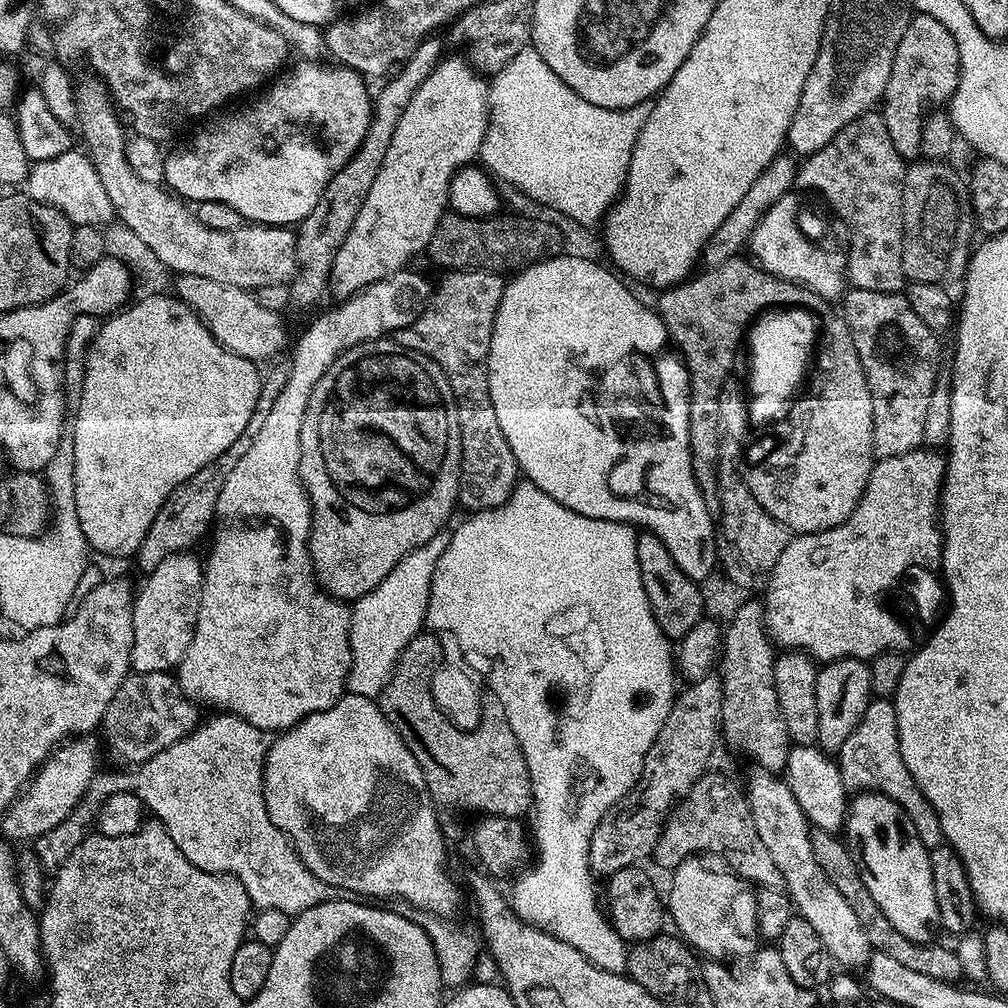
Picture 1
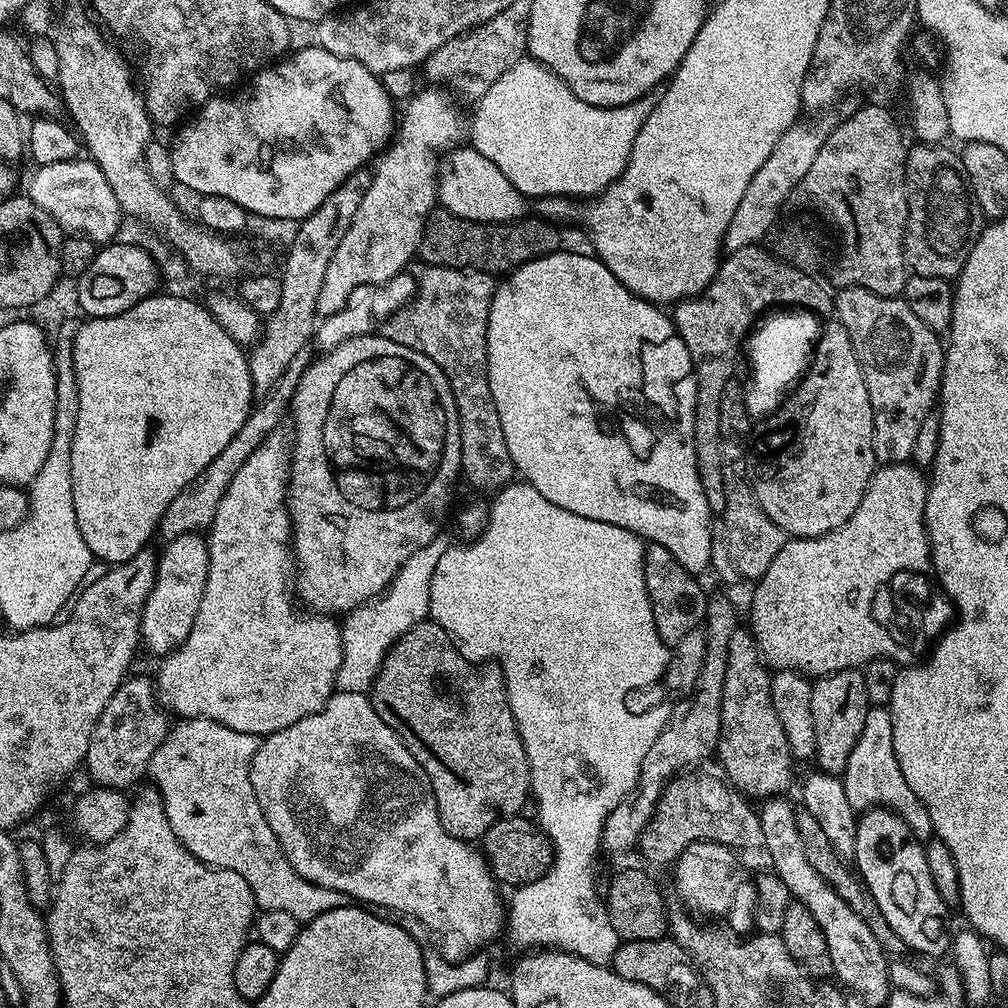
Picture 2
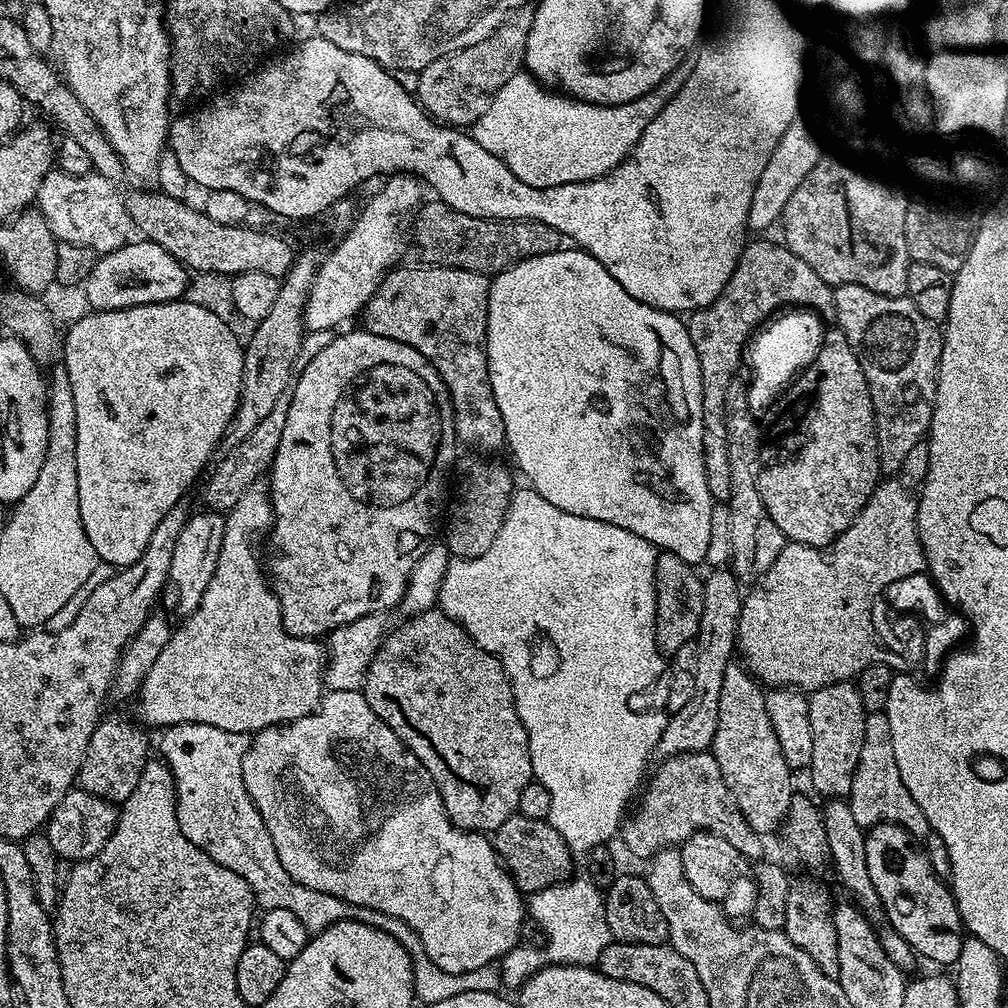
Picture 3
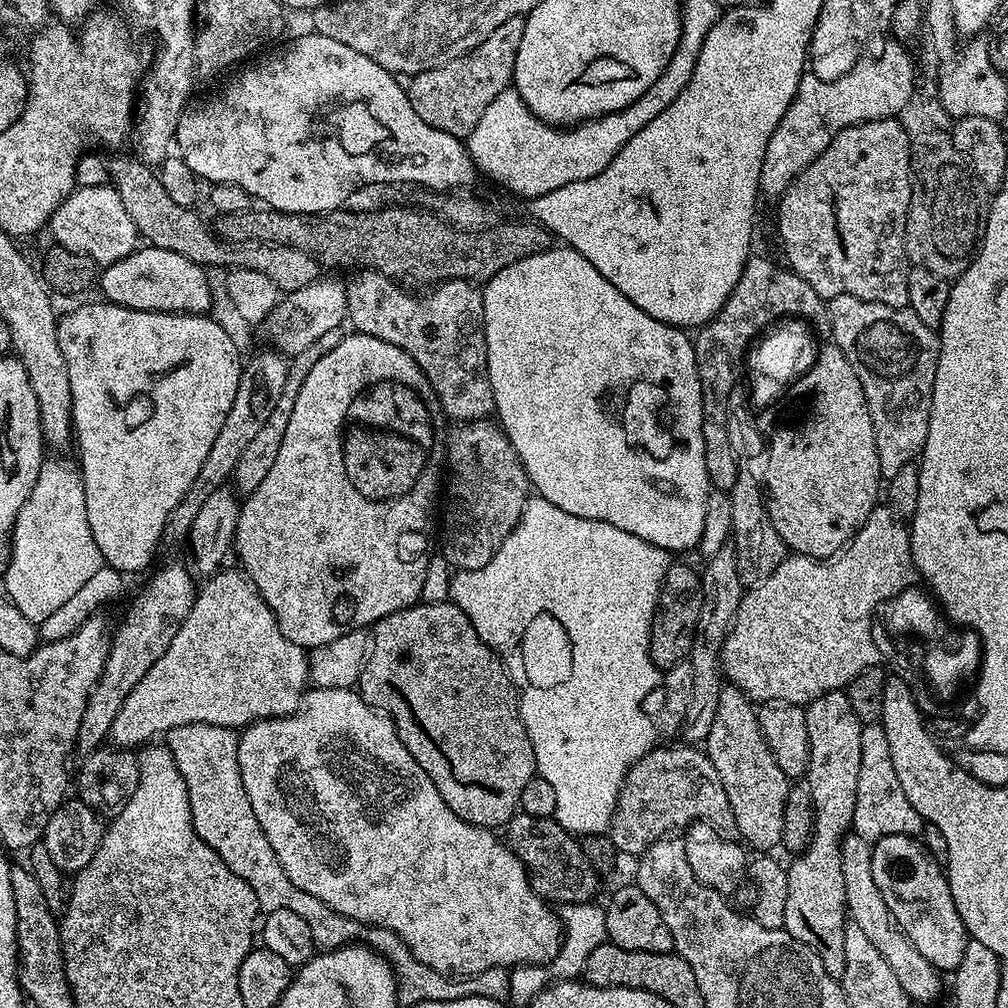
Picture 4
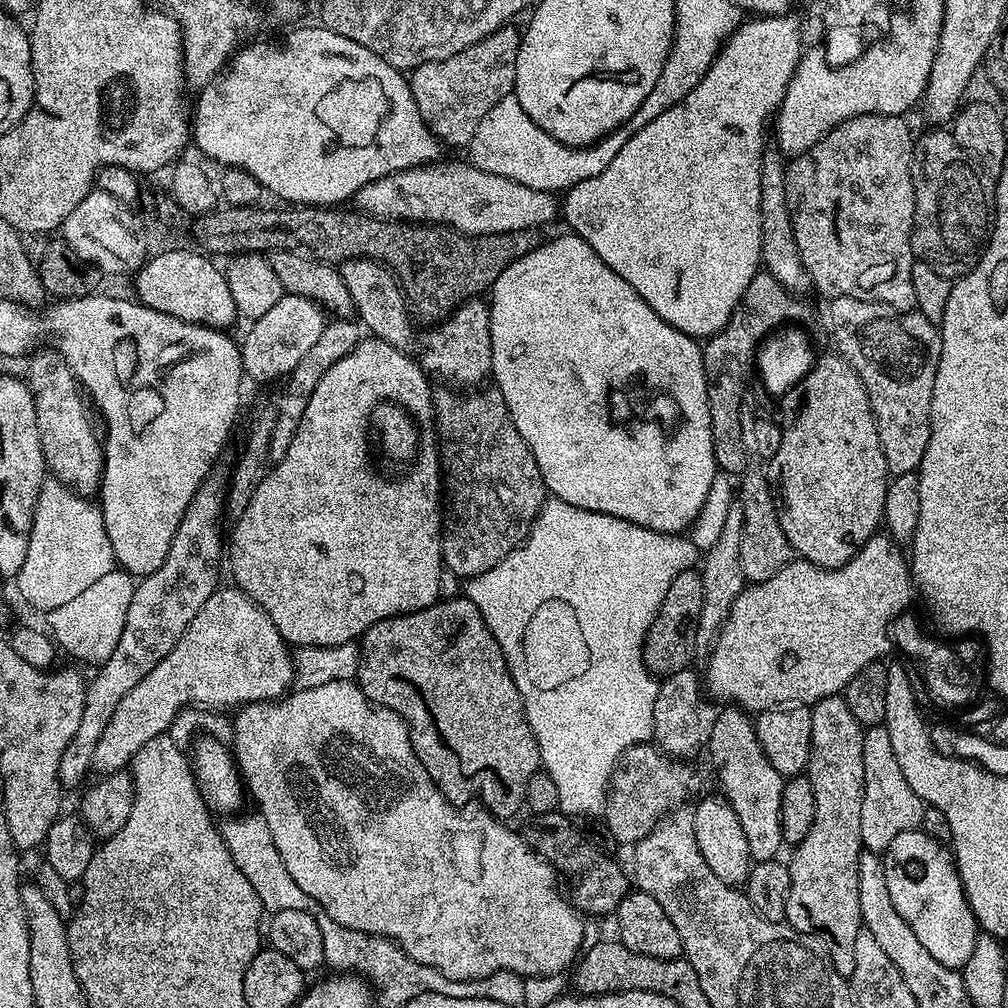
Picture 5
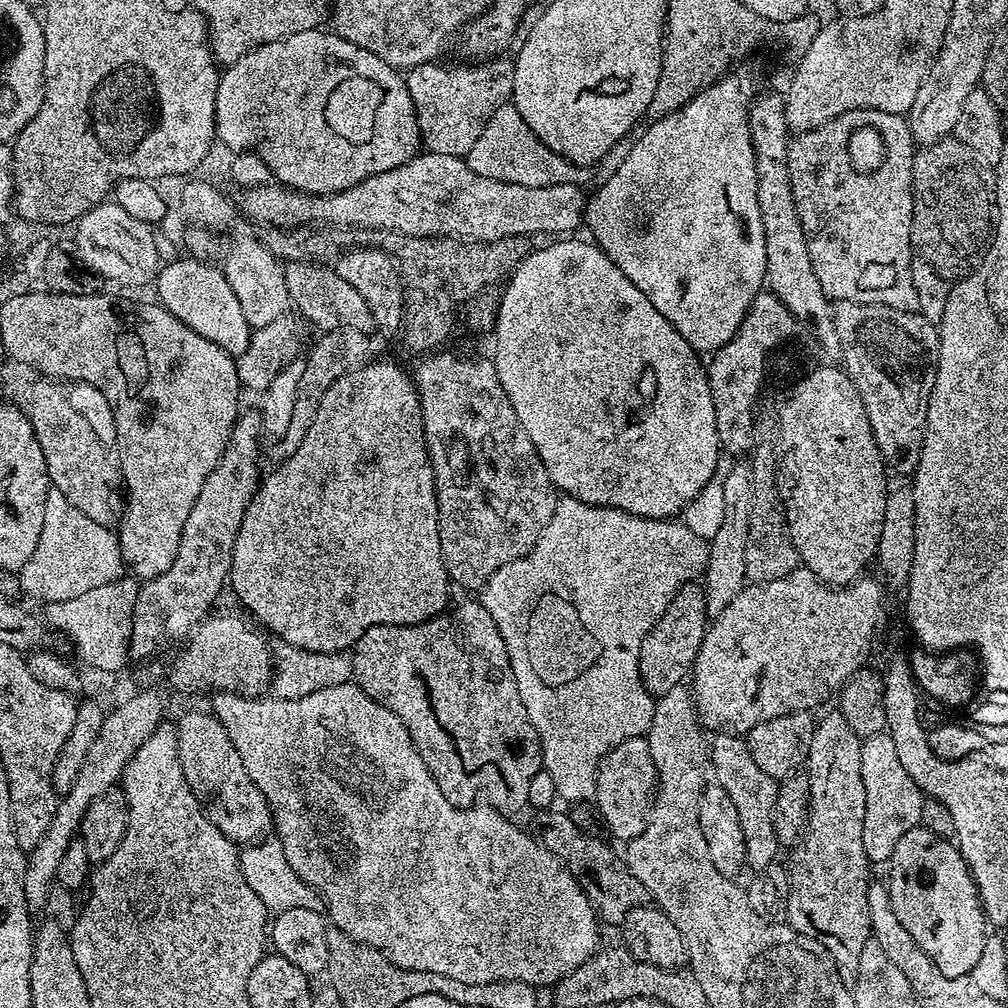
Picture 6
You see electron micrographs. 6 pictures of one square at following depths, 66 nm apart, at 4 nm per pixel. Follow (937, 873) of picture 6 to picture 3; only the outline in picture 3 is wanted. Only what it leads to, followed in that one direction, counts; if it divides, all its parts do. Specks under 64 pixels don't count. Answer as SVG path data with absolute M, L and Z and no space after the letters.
M876 824L866 832L866 867L870 870L870 882L878 890L880 901L884 903L887 923L912 947L917 957L925 956L936 964L955 965L958 954L966 939L966 929L960 922L958 906L952 897L949 885L933 872L927 856L914 845L908 831L896 824Z

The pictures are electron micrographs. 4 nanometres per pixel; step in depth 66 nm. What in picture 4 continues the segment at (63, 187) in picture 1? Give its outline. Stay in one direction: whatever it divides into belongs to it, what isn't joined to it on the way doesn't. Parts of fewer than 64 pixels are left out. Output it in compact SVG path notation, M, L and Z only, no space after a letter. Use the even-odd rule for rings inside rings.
M103 184L89 188L77 187L58 206L52 215L50 229L57 245L66 250L83 252L97 265L107 266L130 255L137 247L138 233L130 215L122 204L117 189ZM112 243L116 245L112 248Z

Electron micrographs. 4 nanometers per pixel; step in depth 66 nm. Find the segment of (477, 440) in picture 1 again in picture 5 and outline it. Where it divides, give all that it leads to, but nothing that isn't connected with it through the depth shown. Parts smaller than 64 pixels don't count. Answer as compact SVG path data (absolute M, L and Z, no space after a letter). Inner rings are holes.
M348 260L346 263L339 265L339 271L346 288L350 292L352 306L358 315L358 320L365 329L368 328L373 337L382 342L386 342L395 348L410 350L420 369L425 372L433 381L436 380L453 380L456 384L461 384L461 389L472 390L477 386L483 385L484 379L489 379L492 370L492 339L490 338L490 308L487 303L483 304L483 299L468 298L463 302L455 305L451 309L450 315L443 322L437 323L435 326L427 327L424 332L420 333L416 338L415 332L412 330L413 321L410 319L410 312L404 309L406 297L403 291L399 290L398 280L393 273L389 272L384 266L375 262L366 260ZM379 292L389 292L388 308L389 312L384 312L384 300L380 296L376 296Z

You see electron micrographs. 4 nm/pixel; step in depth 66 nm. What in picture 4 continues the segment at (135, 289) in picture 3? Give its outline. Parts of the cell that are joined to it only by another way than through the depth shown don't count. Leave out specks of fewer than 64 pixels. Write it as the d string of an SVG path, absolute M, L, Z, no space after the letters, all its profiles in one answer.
M142 246L116 263L107 265L100 274L99 288L109 303L143 312L178 312L203 315L211 309L211 288L205 267L190 259L156 246Z

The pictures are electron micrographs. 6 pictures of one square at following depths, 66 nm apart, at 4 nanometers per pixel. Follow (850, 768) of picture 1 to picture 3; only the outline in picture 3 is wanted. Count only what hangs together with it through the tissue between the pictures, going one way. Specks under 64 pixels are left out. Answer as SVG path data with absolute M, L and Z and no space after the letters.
M869 712L865 715L866 734L862 738L862 754L858 754L858 766L854 770L854 782L850 786L850 794L846 802L850 806L850 814L854 814L854 822L866 830L876 824L896 824L908 831L913 838L928 835L928 819L926 814L910 798L910 790L902 782L902 774L898 774L898 762L894 762L894 746L890 738L891 722L883 712Z

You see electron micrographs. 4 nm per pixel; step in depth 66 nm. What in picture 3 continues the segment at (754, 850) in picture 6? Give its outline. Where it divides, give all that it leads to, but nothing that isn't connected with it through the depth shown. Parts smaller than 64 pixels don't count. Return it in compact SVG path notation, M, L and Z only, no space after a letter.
M733 662L726 666L726 675L722 678L722 695L718 697L718 730L714 730L711 754L718 762L718 770L722 770L722 778L734 798L738 802L738 810L750 822L750 826L762 837L767 837L781 827L786 818L786 810L790 810L790 802L794 795L792 789L793 769L788 767L786 758L782 758L782 746L778 746L778 737L774 735L774 726L770 726L770 718L766 714L764 701L765 689L759 680L744 667L743 663Z

